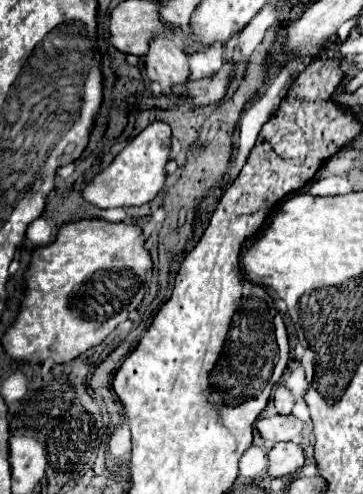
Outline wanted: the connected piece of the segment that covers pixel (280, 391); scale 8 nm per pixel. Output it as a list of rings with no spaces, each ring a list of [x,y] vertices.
[[[278,385],[274,389],[274,407],[280,415],[290,415],[292,407],[294,407],[294,399],[292,399],[292,393],[284,387],[284,385]]]

